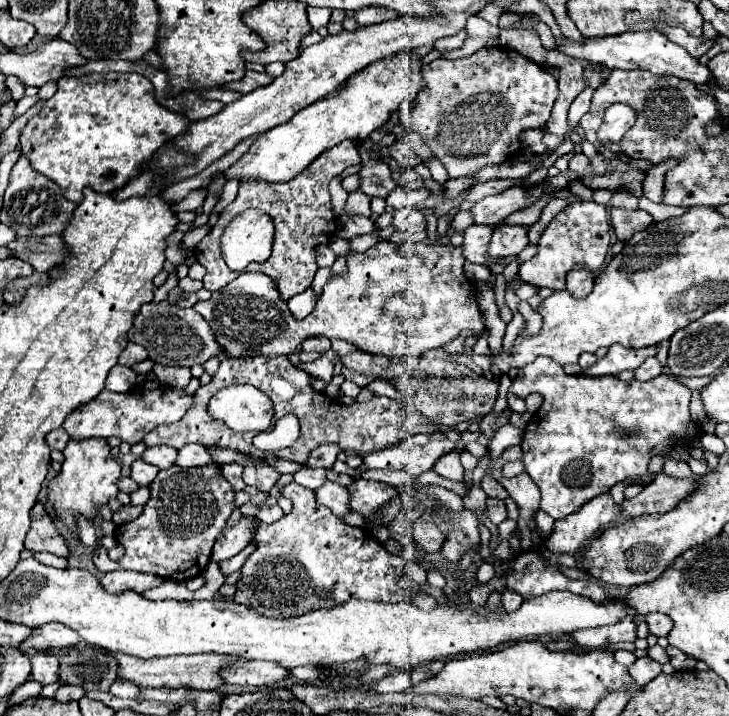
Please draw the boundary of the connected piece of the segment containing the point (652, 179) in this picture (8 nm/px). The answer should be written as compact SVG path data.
M662 162L654 166L652 170L648 170L644 178L644 196L650 198L652 202L662 202L664 176L666 176L666 170L670 170L670 166L674 166L674 162Z

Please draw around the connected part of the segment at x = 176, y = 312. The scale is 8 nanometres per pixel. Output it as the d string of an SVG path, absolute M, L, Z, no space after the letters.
M166 300L142 306L140 314L134 318L134 326L130 328L130 340L144 346L148 350L148 358L162 366L192 368L194 364L204 364L206 360L224 354L210 330L210 324L206 324L194 308L172 306Z

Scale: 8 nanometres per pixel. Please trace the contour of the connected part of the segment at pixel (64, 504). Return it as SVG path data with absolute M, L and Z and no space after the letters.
M86 438L86 440L70 440L64 448L64 464L62 472L48 484L48 500L56 510L56 516L62 518L64 524L68 524L70 530L76 530L74 518L78 514L86 516L88 520L94 520L98 516L96 506L108 504L110 498L118 494L116 480L120 478L120 464L110 454L110 446L104 438Z

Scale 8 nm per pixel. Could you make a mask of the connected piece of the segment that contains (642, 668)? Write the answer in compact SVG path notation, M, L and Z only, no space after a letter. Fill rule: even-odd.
M650 656L638 658L632 666L628 666L628 674L630 678L634 678L634 686L646 686L660 672L662 672L662 664L654 662Z

